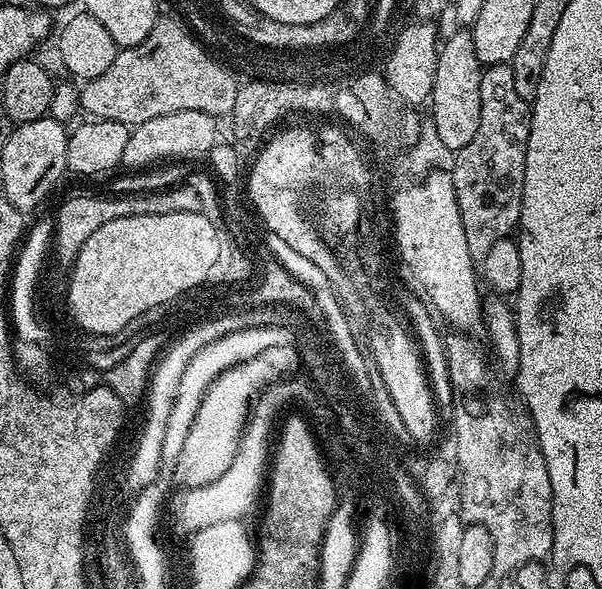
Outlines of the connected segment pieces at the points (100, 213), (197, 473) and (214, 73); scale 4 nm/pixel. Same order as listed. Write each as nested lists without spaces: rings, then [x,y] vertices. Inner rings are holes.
[[[189,177],[186,182],[176,184],[165,192],[148,192],[145,196],[72,196],[60,204],[54,213],[55,232],[52,235],[51,255],[55,263],[64,260],[64,264],[75,264],[82,246],[106,222],[114,222],[114,218],[127,216],[149,216],[150,214],[202,214],[202,218],[219,215],[216,212],[215,196],[212,195],[211,184],[204,177]]]
[[[275,342],[267,346],[256,357],[242,361],[225,370],[207,390],[209,397],[216,399],[217,404],[213,406],[212,413],[203,417],[202,424],[208,427],[208,436],[199,430],[193,430],[189,434],[188,444],[179,454],[178,465],[175,475],[181,485],[199,484],[205,480],[215,477],[217,473],[225,472],[225,465],[239,447],[240,440],[245,431],[246,421],[253,400],[267,385],[280,379],[288,377],[288,365],[293,343]]]
[[[168,14],[157,20],[150,34],[138,46],[119,49],[110,62],[110,70],[98,78],[87,81],[79,89],[80,107],[88,111],[89,117],[110,122],[122,122],[135,126],[142,122],[150,122],[150,118],[158,118],[162,114],[174,114],[178,110],[198,110],[211,116],[226,114],[232,104],[234,78],[219,63],[212,52],[201,43],[190,31],[183,19],[173,20]]]

